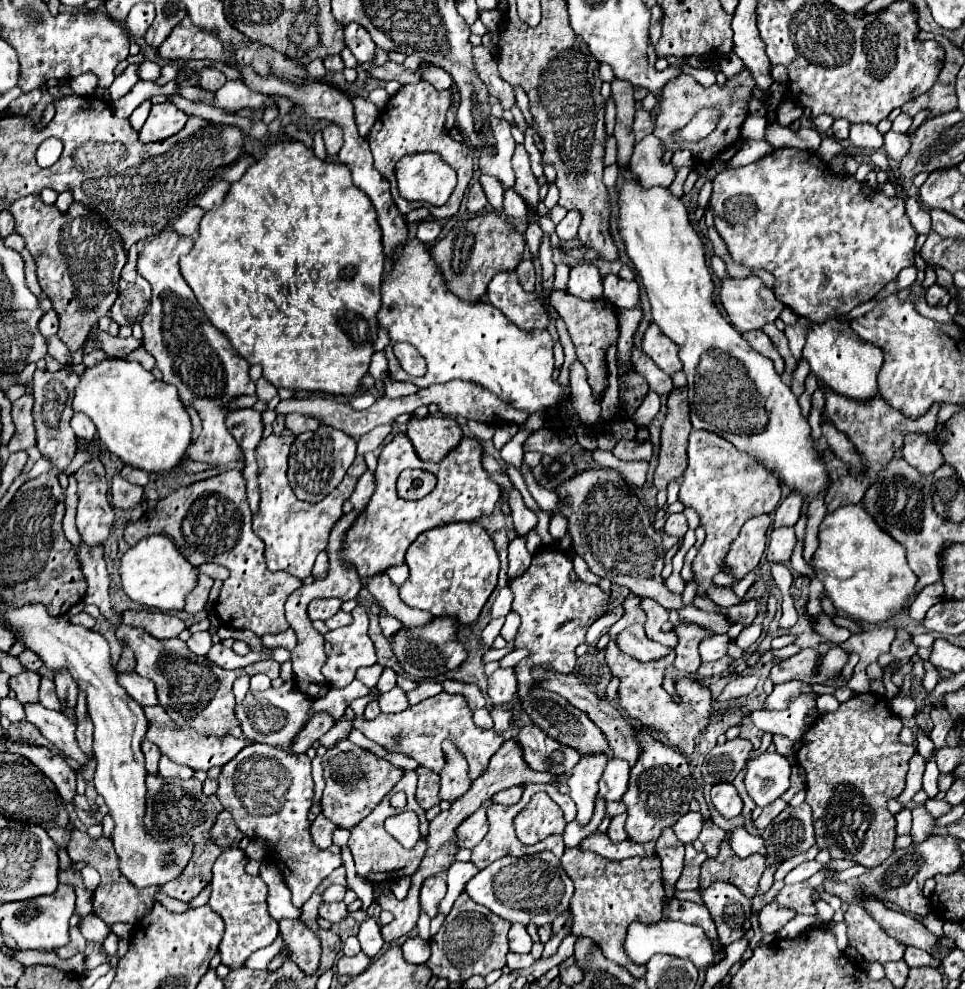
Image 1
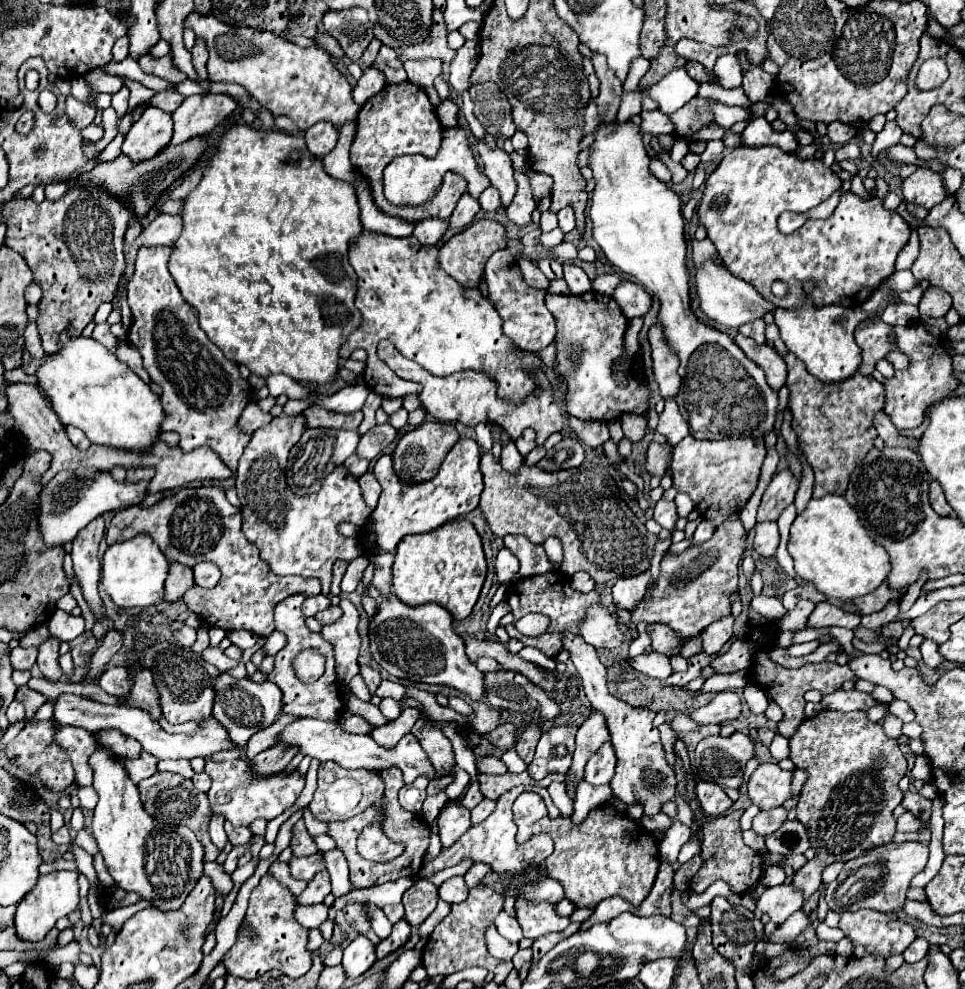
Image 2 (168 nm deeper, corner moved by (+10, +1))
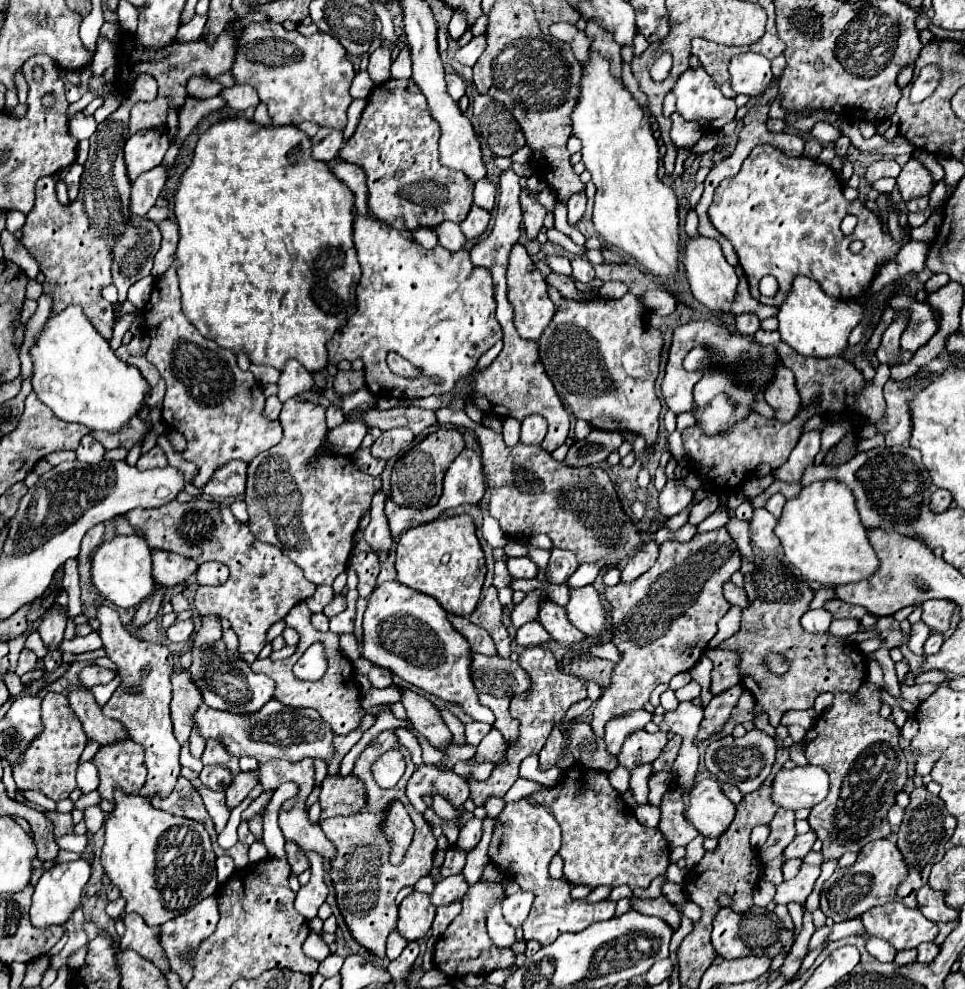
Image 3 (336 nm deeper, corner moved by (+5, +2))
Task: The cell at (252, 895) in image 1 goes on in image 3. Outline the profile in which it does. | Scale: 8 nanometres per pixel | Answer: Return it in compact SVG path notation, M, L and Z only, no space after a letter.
M194 779L192 785L202 793L206 811L208 811L208 815L210 815L212 821L214 821L216 833L222 833L224 827L226 827L226 823L228 823L228 817L230 817L230 809L226 807L226 795L224 795L222 791L212 791L212 789L204 787L204 785L200 783L200 779Z

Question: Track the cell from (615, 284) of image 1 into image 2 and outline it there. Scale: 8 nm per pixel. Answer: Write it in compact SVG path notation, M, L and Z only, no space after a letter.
M627 280L621 282L621 286L615 290L613 298L617 300L617 304L621 306L621 310L627 318L643 318L649 312L651 302L653 302L651 294L643 286L639 286L635 282L627 282Z

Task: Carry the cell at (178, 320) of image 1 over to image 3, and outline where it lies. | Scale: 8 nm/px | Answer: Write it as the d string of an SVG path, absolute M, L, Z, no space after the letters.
M176 263L154 283L142 319L144 333L150 337L146 359L166 381L162 419L186 437L188 443L182 457L200 469L194 479L196 487L206 485L212 471L226 461L240 459L250 463L258 453L274 447L282 439L280 423L262 417L264 393L254 375L240 371L236 355L204 339L182 313Z

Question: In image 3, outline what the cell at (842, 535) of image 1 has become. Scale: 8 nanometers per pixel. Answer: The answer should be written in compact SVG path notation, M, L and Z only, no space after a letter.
M816 481L804 487L798 499L786 501L774 533L782 541L788 561L810 581L838 587L870 579L878 571L880 561L860 523L854 495L840 481Z

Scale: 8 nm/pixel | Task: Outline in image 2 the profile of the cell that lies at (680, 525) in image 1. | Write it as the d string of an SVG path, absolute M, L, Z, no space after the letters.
M659 500L655 506L653 506L653 518L667 530L673 530L675 528L675 522L677 522L677 512L675 512L675 502L669 502L669 500Z

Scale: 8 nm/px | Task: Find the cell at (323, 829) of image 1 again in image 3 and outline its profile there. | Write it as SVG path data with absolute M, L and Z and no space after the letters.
M286 841L286 855L288 855L288 863L292 867L292 873L300 875L302 871L310 869L310 861L302 853L302 849L296 845L296 841Z

